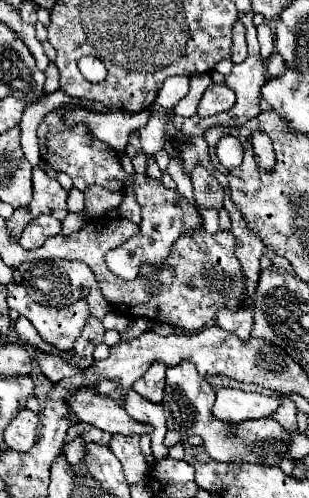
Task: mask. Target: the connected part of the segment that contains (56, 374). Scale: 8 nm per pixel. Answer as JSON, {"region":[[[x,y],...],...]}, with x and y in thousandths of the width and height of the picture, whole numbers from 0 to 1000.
{"region":[[[113,703],[113,715],[120,715],[120,727],[139,743],[139,751],[165,763],[165,767],[191,767],[204,759],[223,759],[223,755],[243,755],[243,751],[269,751],[262,739],[249,735],[230,735],[210,719],[197,715],[172,715],[172,711],[146,711],[146,707],[126,707]]]}

